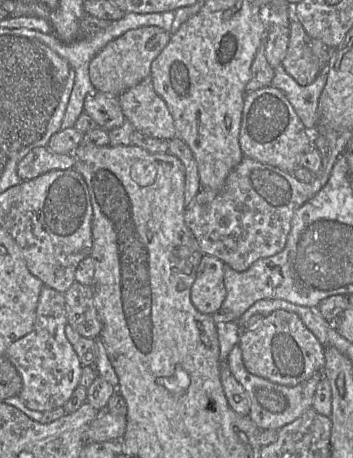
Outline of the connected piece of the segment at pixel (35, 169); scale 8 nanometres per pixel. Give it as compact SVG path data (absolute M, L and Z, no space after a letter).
M36 147L18 163L17 174L22 181L29 181L38 176L57 170L67 170L74 167L72 154L57 154L47 147Z

